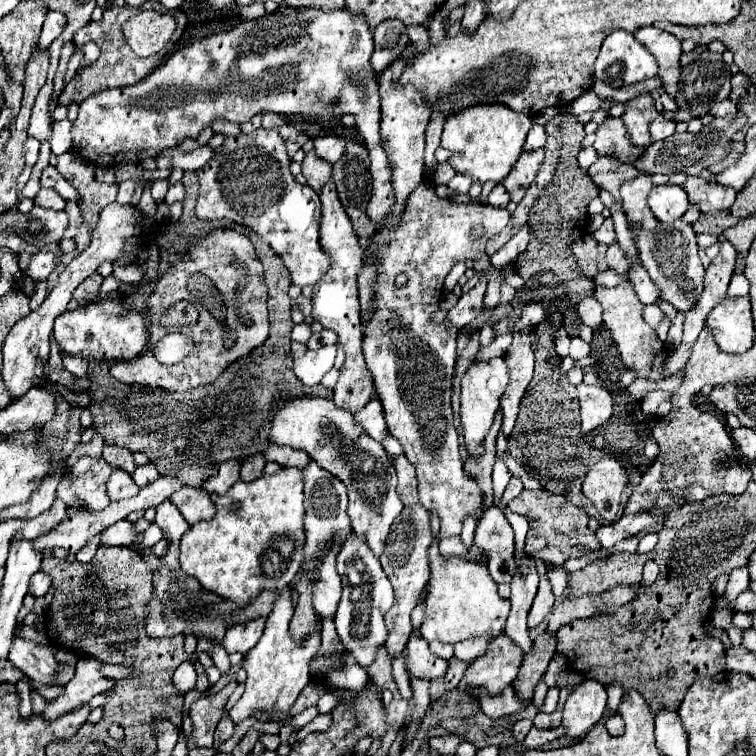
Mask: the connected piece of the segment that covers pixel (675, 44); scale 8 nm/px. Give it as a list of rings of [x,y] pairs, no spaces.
[[[643,26],[635,32],[635,38],[641,44],[647,44],[651,54],[657,58],[659,76],[663,80],[665,92],[673,98],[677,92],[679,82],[679,56],[681,56],[681,42],[665,30],[655,26]]]

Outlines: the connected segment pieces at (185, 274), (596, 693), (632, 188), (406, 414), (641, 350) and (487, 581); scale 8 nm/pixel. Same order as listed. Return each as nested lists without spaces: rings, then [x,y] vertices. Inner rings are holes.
[[[217,228],[203,238],[195,238],[193,242],[179,246],[175,256],[177,260],[155,282],[153,292],[147,296],[147,316],[149,322],[155,326],[155,332],[151,332],[147,354],[143,354],[141,358],[137,356],[133,360],[117,360],[111,364],[111,376],[123,384],[159,386],[169,392],[183,392],[195,386],[203,386],[213,382],[233,360],[249,354],[269,336],[267,286],[263,268],[247,236],[231,228]],[[179,300],[191,302],[199,310],[197,324],[177,330],[181,334],[187,334],[199,350],[185,356],[173,366],[165,366],[149,354],[151,346],[155,346],[159,338],[173,332],[173,328],[161,328],[159,318],[165,308]]]
[[[587,680],[569,694],[563,708],[563,728],[569,738],[583,736],[605,712],[607,692],[597,680]]]
[[[639,172],[633,180],[625,180],[621,184],[621,200],[623,200],[623,212],[627,214],[629,224],[641,224],[649,230],[653,230],[659,220],[655,220],[651,208],[647,206],[647,196],[653,188],[651,174]]]
[[[419,184],[419,188],[407,198],[407,208],[403,210],[395,236],[391,238],[387,248],[381,248],[379,282],[375,288],[377,308],[375,308],[375,314],[369,320],[367,328],[363,330],[365,332],[363,356],[365,356],[367,370],[373,376],[377,398],[383,404],[387,428],[401,442],[407,460],[417,470],[421,504],[429,512],[435,512],[441,520],[439,538],[459,536],[467,516],[473,516],[475,520],[479,520],[485,510],[485,504],[483,504],[485,496],[479,490],[477,482],[473,478],[469,478],[467,472],[463,470],[463,462],[459,456],[459,444],[457,444],[457,432],[453,426],[451,380],[453,380],[453,368],[455,368],[455,358],[457,358],[457,354],[455,354],[457,330],[443,328],[443,324],[433,324],[431,314],[435,310],[439,310],[443,280],[449,274],[449,270],[457,262],[481,258],[485,254],[485,242],[507,226],[509,216],[511,214],[507,208],[495,208],[495,206],[481,204],[481,202],[459,204],[449,198],[439,198],[433,188],[425,188],[425,184]],[[475,226],[481,226],[485,230],[481,238],[471,236]],[[399,272],[405,272],[409,278],[409,282],[403,288],[395,288],[395,284],[393,284],[395,276]]]
[[[621,282],[615,288],[597,286],[593,296],[603,306],[603,324],[609,328],[609,332],[617,344],[623,366],[627,370],[633,370],[637,374],[637,378],[647,378],[647,380],[667,378],[665,360],[667,360],[667,352],[671,352],[671,348],[665,342],[661,342],[657,338],[655,330],[643,320],[643,316],[641,316],[643,304],[639,302],[633,286],[629,282]]]
[[[437,540],[429,546],[429,566],[431,578],[425,598],[427,610],[421,624],[421,636],[427,642],[439,640],[443,644],[455,644],[483,634],[489,634],[491,640],[495,640],[503,632],[509,615],[509,600],[503,600],[497,594],[497,584],[491,580],[487,566],[463,558],[443,560],[437,550]]]

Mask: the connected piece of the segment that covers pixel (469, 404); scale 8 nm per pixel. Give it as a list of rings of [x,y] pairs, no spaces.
[[[503,357],[491,358],[487,362],[473,360],[461,378],[461,424],[463,424],[465,444],[471,456],[481,454],[483,436],[487,436],[491,428],[491,420],[499,408],[499,398],[503,396],[507,382],[509,382],[509,374]]]

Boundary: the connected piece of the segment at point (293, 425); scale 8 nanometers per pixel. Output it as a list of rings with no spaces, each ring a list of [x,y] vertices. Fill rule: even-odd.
[[[295,398],[287,400],[271,420],[269,440],[273,444],[291,446],[295,450],[307,452],[321,468],[331,472],[347,486],[349,508],[353,530],[363,536],[375,558],[381,558],[387,544],[391,524],[403,510],[403,502],[395,490],[397,474],[389,462],[387,452],[379,442],[365,434],[361,426],[353,422],[353,414],[337,408],[327,398]]]

